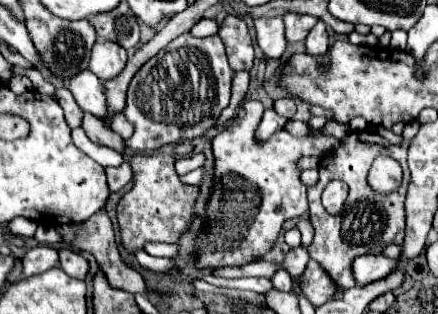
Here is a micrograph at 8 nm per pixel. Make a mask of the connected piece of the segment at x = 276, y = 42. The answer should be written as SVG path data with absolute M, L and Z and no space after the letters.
M258 17L254 19L257 42L270 59L280 59L286 49L286 37L284 37L284 25L282 17Z

